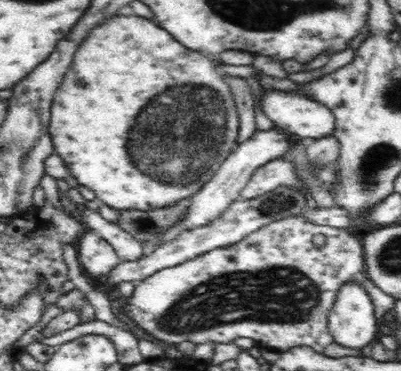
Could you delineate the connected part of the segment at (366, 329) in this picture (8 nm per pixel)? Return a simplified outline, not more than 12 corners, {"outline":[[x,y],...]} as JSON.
{"outline":[[344,283],[329,312],[340,346],[361,350],[378,338],[372,299]]}

